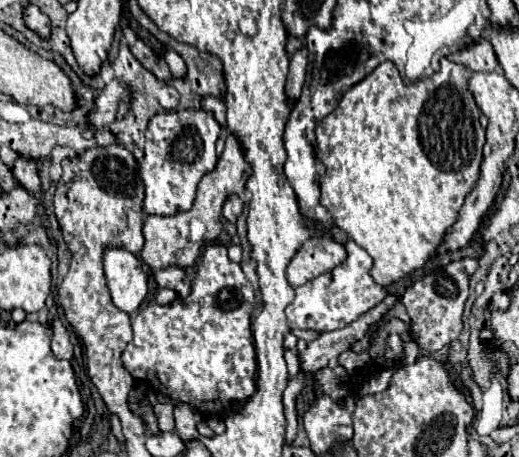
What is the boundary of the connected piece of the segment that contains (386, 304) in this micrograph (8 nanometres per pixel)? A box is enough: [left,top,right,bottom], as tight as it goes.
[298,295,400,373]

